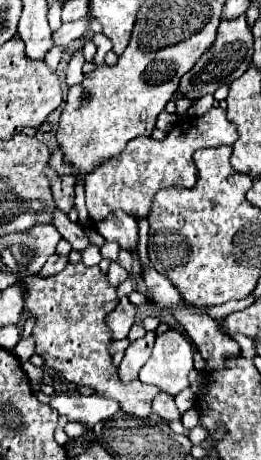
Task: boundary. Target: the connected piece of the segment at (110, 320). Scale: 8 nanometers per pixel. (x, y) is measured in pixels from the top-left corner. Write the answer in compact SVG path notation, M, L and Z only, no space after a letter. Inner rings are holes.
M123 297L119 305L105 317L105 325L111 331L113 339L125 339L133 321L135 321L135 307L133 303L129 303L127 297Z

